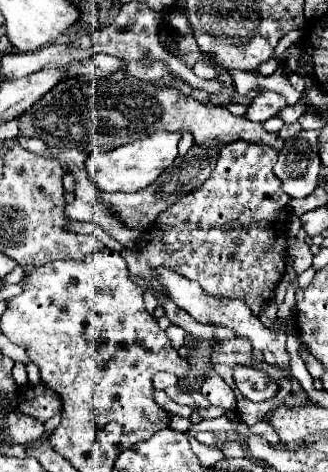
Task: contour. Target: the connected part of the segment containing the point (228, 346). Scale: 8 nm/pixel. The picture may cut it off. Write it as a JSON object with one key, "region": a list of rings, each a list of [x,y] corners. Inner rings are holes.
{"region":[[[233,337],[233,339],[217,341],[211,353],[211,363],[225,381],[233,381],[231,367],[235,363],[257,365],[257,361],[253,359],[253,345],[247,337]]]}

